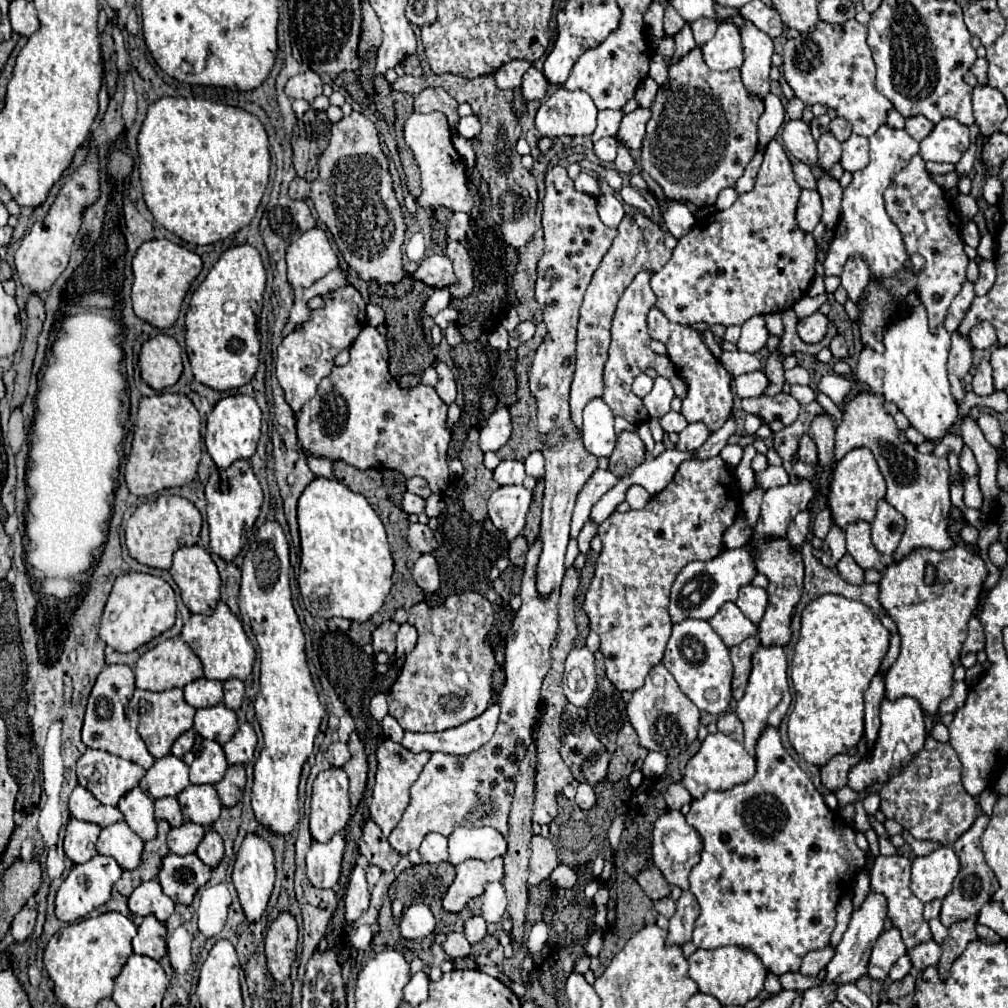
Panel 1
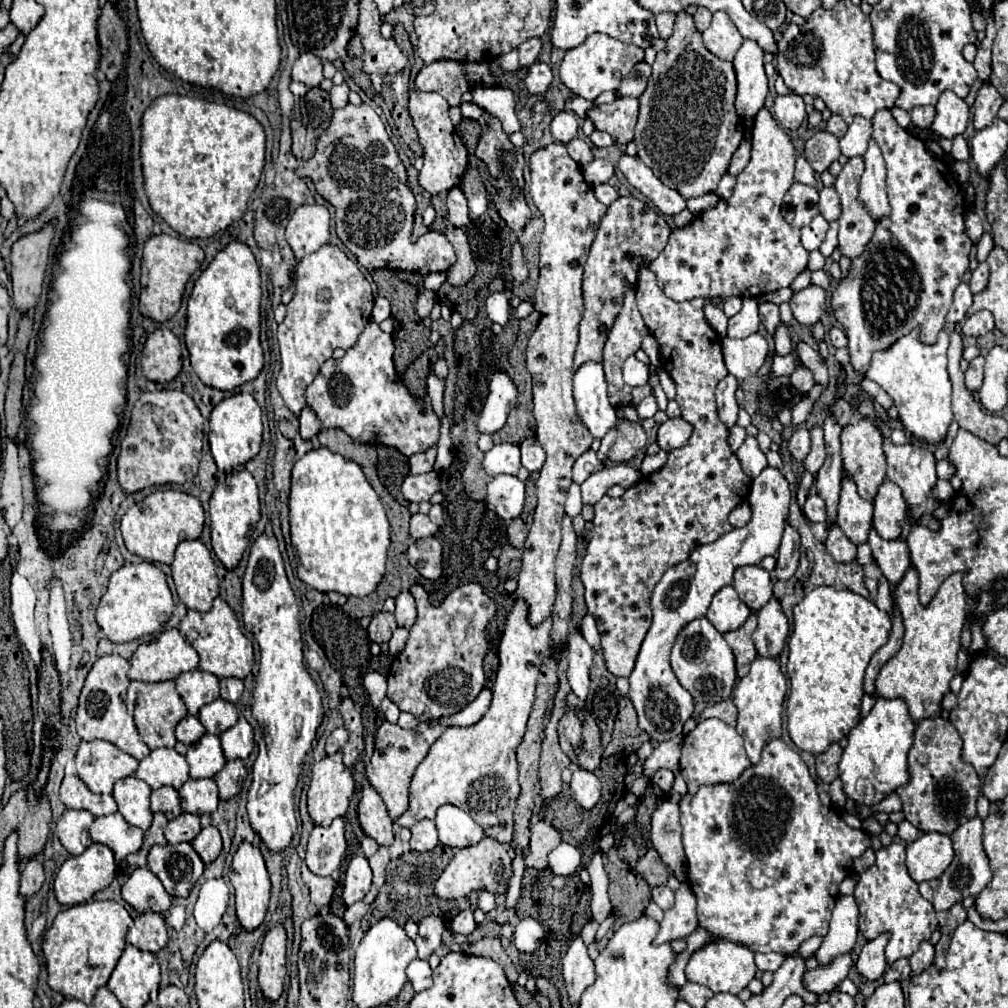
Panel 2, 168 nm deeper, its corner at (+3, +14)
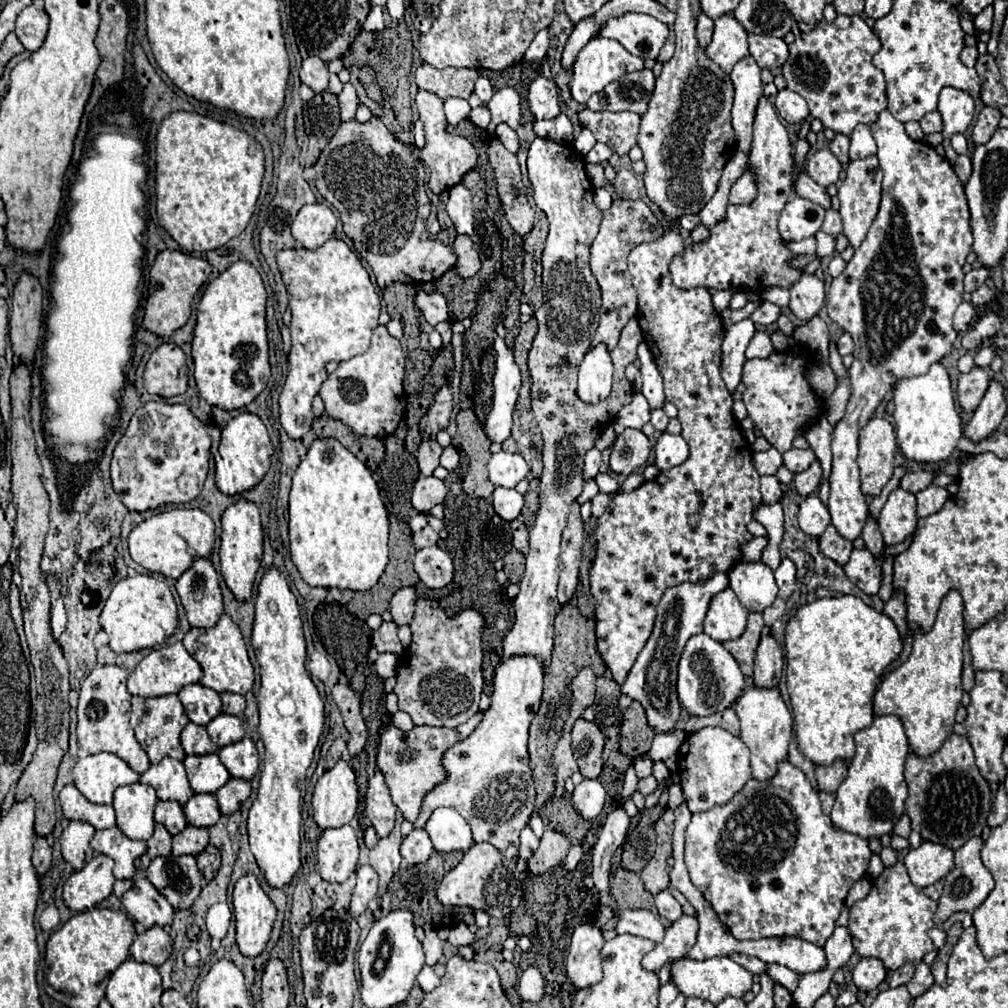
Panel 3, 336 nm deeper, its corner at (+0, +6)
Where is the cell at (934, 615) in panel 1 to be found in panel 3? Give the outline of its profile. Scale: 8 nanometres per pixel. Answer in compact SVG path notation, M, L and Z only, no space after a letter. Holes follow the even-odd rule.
M951 590L947 594L947 600L941 602L941 612L939 612L939 616L935 620L935 626L929 632L921 632L921 630L913 632L913 650L911 650L911 656L899 668L895 668L887 678L883 678L881 686L877 688L877 692L873 696L875 714L877 716L883 716L883 714L895 714L895 716L899 716L903 726L905 726L905 734L909 738L909 746L919 756L933 754L937 748L941 748L945 738L953 732L955 712L957 712L957 706L961 704L961 696L963 696L963 688L961 688L963 642L965 642L963 598L961 598L961 594L957 590Z

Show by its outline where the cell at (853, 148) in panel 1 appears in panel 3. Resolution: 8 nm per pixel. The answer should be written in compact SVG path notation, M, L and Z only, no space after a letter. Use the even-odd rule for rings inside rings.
M857 124L857 128L851 134L851 148L849 148L849 160L861 160L869 158L877 152L877 144L869 132L867 124Z

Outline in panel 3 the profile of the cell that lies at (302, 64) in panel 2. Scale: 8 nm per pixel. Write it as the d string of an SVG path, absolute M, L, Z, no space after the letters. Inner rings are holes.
M309 56L303 60L303 66L299 70L299 78L303 84L307 84L313 92L323 92L327 90L327 82L329 82L329 72L327 72L327 64L317 58L317 56Z

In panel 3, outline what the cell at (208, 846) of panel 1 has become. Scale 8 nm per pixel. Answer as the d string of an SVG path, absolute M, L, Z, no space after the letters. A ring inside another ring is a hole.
M209 844L201 854L197 854L197 864L199 870L203 872L203 876L207 880L213 880L213 876L217 874L219 866L221 866L221 850L213 844Z

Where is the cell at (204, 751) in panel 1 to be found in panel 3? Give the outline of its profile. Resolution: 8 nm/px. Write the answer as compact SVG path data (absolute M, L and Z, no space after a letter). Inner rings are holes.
M217 752L201 754L201 756L187 756L185 768L187 768L189 784L195 794L201 794L201 792L215 794L217 788L221 788L231 778L227 768L221 764Z

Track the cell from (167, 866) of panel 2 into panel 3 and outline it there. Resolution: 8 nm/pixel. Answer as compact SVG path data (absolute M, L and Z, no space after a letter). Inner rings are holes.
M159 856L149 864L147 880L169 900L175 910L189 908L205 884L195 856Z

